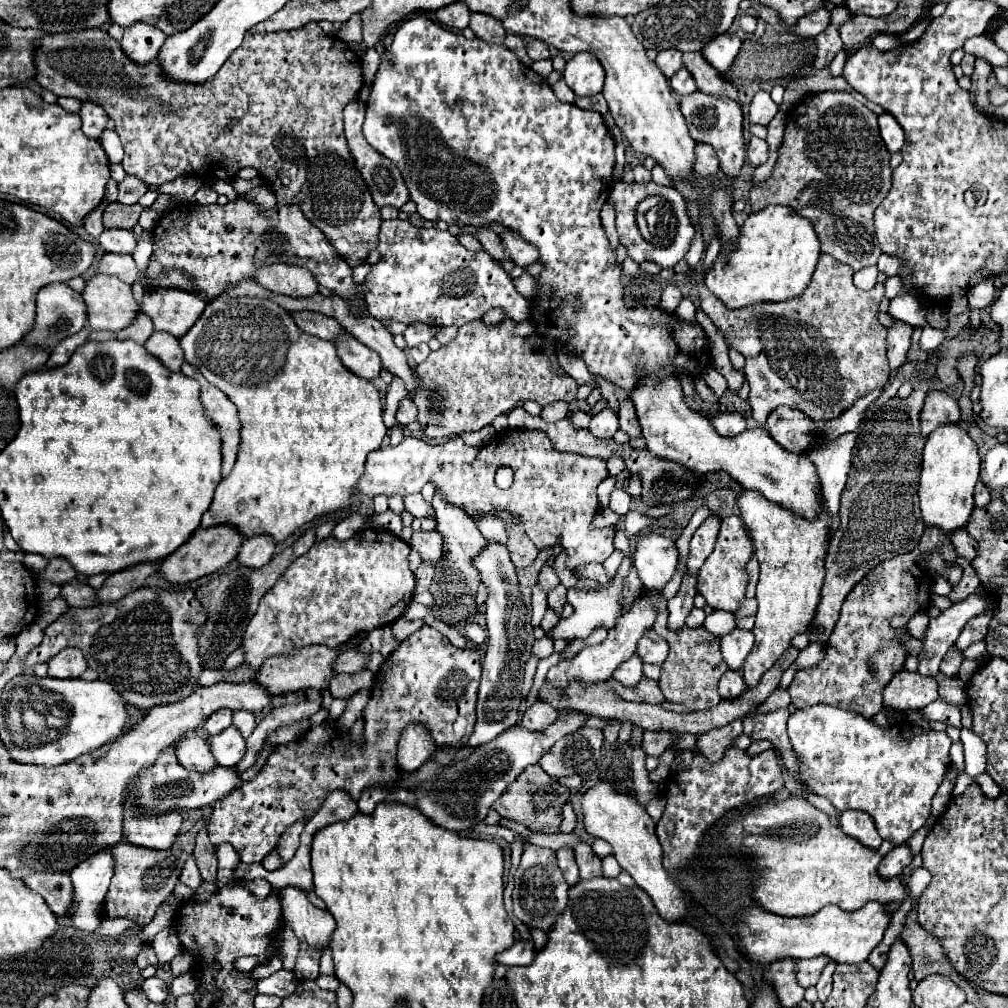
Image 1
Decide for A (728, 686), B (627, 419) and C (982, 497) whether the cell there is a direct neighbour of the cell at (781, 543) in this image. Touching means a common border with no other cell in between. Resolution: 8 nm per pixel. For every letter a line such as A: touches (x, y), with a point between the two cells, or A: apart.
A: touches (744, 680)
B: apart
C: apart

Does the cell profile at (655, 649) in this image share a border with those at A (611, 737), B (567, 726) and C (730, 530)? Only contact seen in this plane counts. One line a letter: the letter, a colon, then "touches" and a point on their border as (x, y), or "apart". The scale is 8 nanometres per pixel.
A: apart
B: apart
C: apart

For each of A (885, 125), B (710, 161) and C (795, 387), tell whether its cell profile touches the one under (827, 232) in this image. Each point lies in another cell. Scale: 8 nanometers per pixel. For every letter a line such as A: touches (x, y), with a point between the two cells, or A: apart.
A: touches (881, 137)
B: apart
C: touches (839, 261)

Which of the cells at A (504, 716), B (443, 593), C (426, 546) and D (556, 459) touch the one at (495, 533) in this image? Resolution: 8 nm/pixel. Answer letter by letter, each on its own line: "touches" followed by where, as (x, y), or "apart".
A: touches (497, 543)
B: touches (479, 530)
C: apart
D: touches (484, 514)

